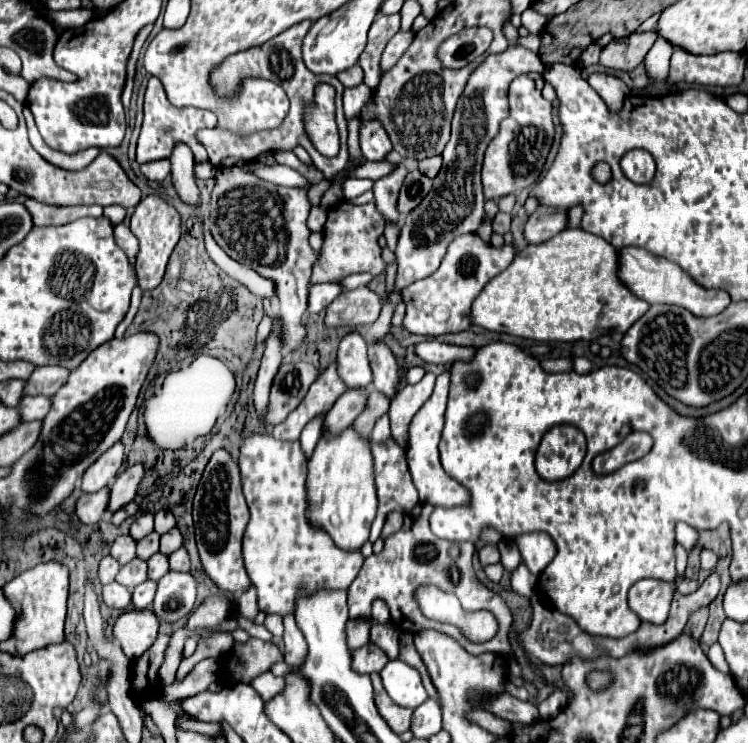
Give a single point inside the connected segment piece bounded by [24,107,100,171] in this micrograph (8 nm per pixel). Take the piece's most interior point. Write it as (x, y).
(75, 161)

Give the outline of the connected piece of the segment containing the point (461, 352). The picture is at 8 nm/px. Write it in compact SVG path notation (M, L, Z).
M422 341L416 345L416 353L418 357L422 357L428 363L436 363L436 365L454 365L454 361L462 361L468 363L470 359L474 359L476 355L476 347L454 347L442 341Z

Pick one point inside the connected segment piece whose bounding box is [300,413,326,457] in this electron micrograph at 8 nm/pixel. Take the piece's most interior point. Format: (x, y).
(310, 433)

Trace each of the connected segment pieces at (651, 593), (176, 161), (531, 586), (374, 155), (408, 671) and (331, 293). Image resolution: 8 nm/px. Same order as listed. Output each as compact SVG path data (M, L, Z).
M642 579L628 593L630 609L642 621L666 621L676 584L660 579Z
M176 143L170 155L170 163L172 163L172 181L178 195L182 197L182 201L190 205L198 205L200 199L198 199L198 189L194 183L194 173L192 173L194 155L186 147L186 143Z
M520 563L520 565L512 571L510 579L512 579L514 591L518 591L520 595L526 595L526 597L532 597L532 595L534 595L534 589L536 589L538 579L536 579L536 575L530 573L530 569L528 569L524 563Z
M378 121L360 125L360 149L362 149L362 155L366 161L386 161L386 155L392 151L392 143L390 143L384 127Z
M400 659L386 663L386 667L380 671L380 677L382 677L384 689L388 691L392 701L400 707L416 709L428 699L420 673Z
M320 283L320 285L310 285L310 297L308 297L308 311L318 313L326 309L340 293L342 293L340 283Z

